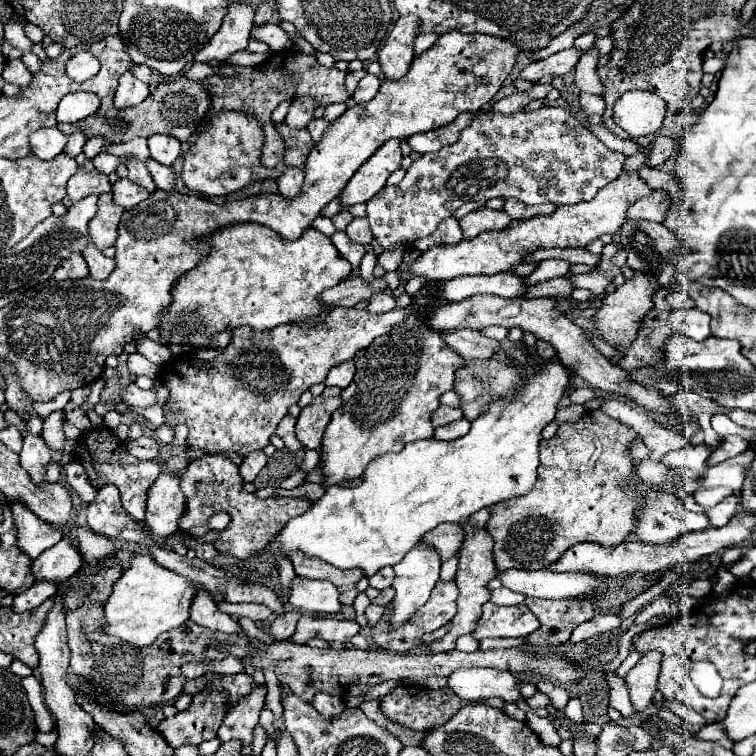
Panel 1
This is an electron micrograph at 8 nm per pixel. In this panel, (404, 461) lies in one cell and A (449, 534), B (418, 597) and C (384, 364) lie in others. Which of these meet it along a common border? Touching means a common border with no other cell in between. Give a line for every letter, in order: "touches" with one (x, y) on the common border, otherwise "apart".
A: touches (436, 526)
B: touches (405, 554)
C: touches (393, 451)

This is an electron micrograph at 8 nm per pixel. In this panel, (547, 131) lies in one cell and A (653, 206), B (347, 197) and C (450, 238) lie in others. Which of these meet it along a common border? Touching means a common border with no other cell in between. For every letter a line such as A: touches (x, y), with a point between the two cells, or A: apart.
A: apart
B: touches (375, 193)
C: touches (433, 231)

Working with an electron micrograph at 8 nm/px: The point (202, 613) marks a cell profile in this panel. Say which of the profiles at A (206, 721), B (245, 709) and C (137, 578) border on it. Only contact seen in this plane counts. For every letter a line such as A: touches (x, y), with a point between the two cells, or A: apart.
A: apart
B: apart
C: touches (190, 602)

